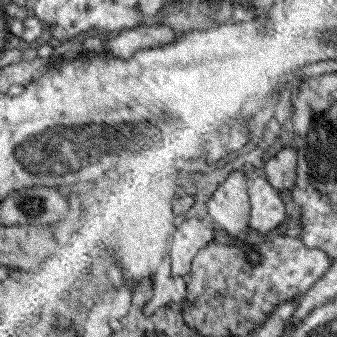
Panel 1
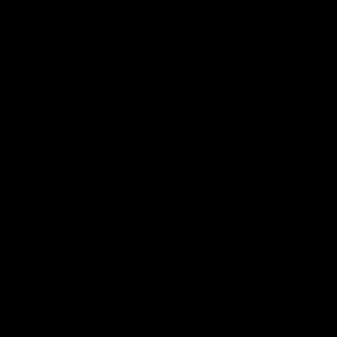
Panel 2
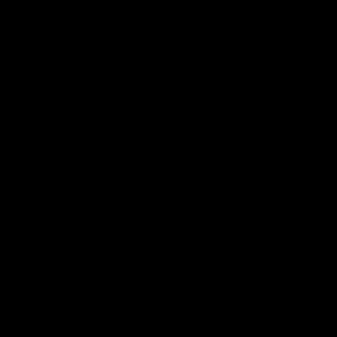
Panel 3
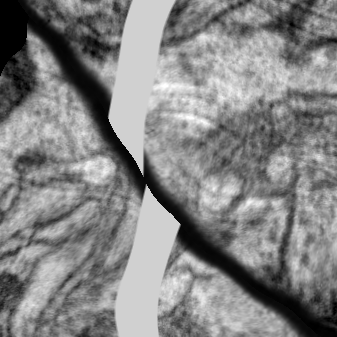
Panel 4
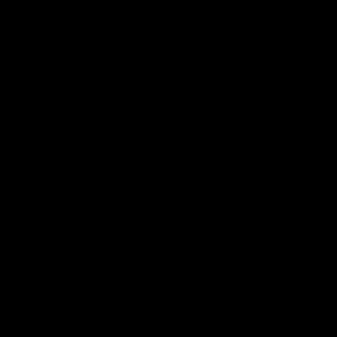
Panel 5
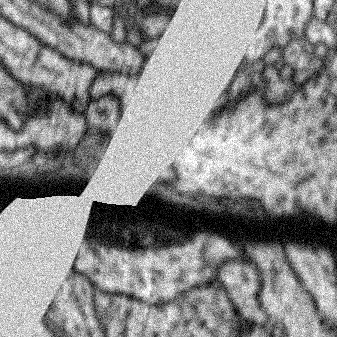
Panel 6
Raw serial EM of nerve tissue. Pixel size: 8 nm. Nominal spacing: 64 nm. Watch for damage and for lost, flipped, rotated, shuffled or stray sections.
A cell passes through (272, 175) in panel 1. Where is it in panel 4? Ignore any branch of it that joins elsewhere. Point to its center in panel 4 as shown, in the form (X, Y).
(280, 166)

